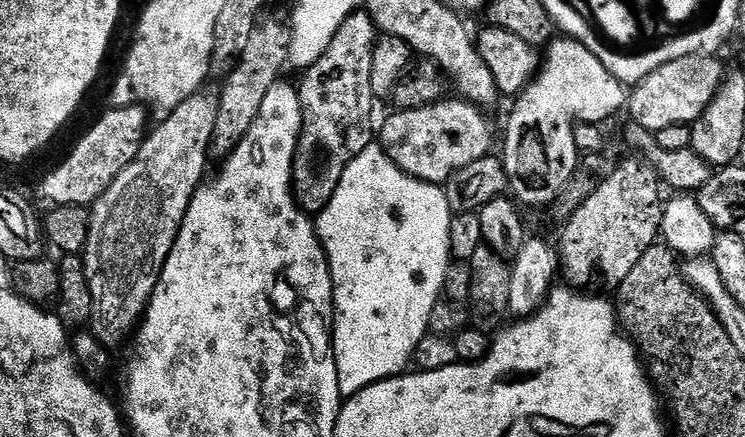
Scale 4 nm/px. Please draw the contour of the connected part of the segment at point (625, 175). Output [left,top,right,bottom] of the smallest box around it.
[558,158,665,290]

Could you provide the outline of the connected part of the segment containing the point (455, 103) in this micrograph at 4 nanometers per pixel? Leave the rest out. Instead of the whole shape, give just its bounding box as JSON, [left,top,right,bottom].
[378,98,492,185]

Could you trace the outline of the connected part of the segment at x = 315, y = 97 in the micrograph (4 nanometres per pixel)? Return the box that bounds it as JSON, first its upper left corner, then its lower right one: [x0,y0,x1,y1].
[292,10,378,214]

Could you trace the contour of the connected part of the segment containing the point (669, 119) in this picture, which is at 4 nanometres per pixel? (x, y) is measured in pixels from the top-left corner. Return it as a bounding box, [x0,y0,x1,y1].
[631,54,726,134]

